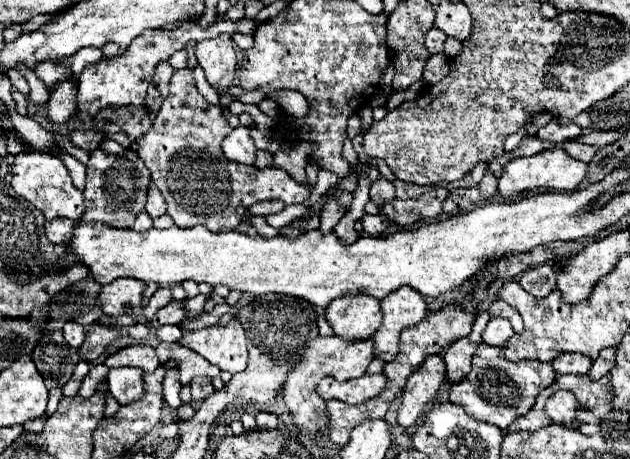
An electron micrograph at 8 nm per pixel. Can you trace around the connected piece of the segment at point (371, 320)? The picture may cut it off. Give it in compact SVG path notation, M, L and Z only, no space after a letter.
M366 295L334 299L324 309L324 317L334 329L334 335L346 341L370 339L382 323L380 301Z

